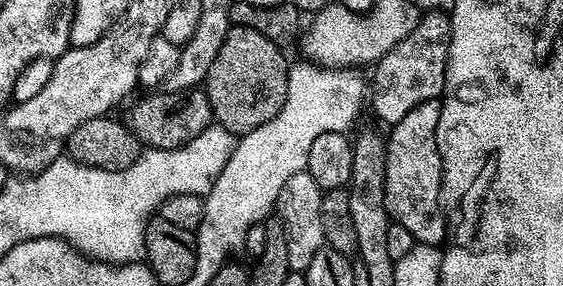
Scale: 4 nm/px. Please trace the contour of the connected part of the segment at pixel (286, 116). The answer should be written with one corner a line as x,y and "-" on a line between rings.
290,65
289,87
283,108
267,124
255,128
250,134
240,135
233,147
231,160
223,168
209,193
204,195
204,204
271,204
276,207
277,197
287,184
292,174
305,169
307,152
311,152
311,144
315,136
323,132
345,132
349,125
361,114
361,78
353,68
326,69
320,66

